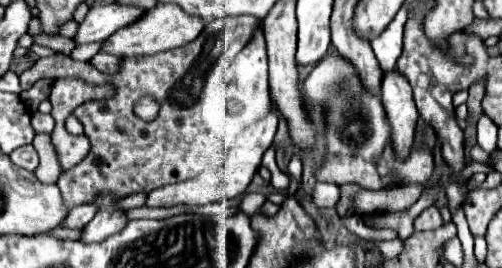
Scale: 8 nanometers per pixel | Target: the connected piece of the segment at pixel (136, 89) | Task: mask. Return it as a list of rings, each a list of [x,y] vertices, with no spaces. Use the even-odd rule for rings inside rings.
[[[225,16],[225,18],[213,20],[205,26],[205,30],[199,34],[197,40],[193,40],[181,48],[173,48],[173,50],[165,50],[165,52],[157,52],[157,54],[123,58],[121,68],[115,76],[101,74],[89,62],[77,62],[63,54],[39,58],[33,68],[23,72],[21,74],[23,90],[29,90],[37,80],[43,80],[43,78],[55,80],[55,78],[65,78],[65,76],[79,76],[93,84],[111,82],[117,88],[115,98],[103,100],[103,102],[87,102],[75,110],[75,116],[85,126],[85,136],[91,140],[91,150],[85,156],[85,160],[81,164],[77,164],[77,168],[71,168],[69,172],[61,172],[61,176],[57,180],[57,186],[61,188],[67,208],[87,204],[101,192],[105,192],[105,194],[113,192],[119,198],[121,196],[125,198],[125,196],[131,196],[137,192],[145,192],[145,190],[151,192],[165,184],[175,184],[175,182],[195,178],[203,170],[217,164],[217,160],[223,156],[225,142],[219,134],[217,124],[213,122],[213,118],[209,114],[209,110],[211,110],[209,104],[211,104],[211,100],[219,100],[217,94],[219,94],[219,86],[225,82],[225,78],[223,78],[225,66],[229,66],[229,60],[233,60],[247,46],[257,22],[259,20],[255,16],[233,16],[233,18]],[[141,94],[153,94],[161,102],[161,112],[153,122],[143,122],[133,114],[133,104],[141,98]]]

